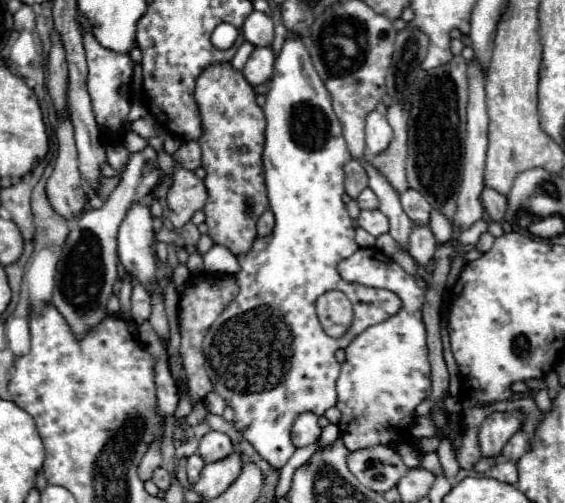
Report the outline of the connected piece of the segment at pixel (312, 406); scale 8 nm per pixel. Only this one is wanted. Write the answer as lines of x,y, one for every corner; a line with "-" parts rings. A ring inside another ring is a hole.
289,34
285,38
275,60
263,112
267,118
263,168
269,204
275,214
275,228
269,236
257,236
251,250
237,256
239,272
233,274
233,278
239,292
209,328
203,340
203,354
215,392
221,394
227,406
235,412
235,428
265,462
269,462
275,470
281,470
295,452
291,442
291,422
295,420
295,414
299,414
299,410
311,410
313,414
323,416
323,412
337,402
335,382
341,364
335,360
335,350
345,348
351,338
361,334
367,326
393,316
401,308
401,300
389,290
347,284
335,270
343,258
349,258
359,248
355,242
353,220
349,218
343,202
343,166
351,160
351,154
341,132
341,122
331,108
331,96
315,72
301,36
297,34
-
327,290
341,290
355,306
353,324
341,338
329,338
315,314
315,300

